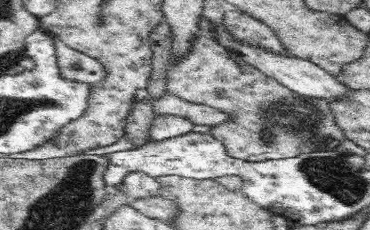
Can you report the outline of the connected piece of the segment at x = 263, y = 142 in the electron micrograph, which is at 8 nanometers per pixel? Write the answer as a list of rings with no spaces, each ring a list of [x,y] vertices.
[[[201,34],[196,37],[190,53],[172,64],[165,74],[166,89],[172,95],[232,114],[230,121],[210,129],[210,135],[219,139],[228,156],[248,162],[291,158],[309,152],[331,151],[346,140],[329,101],[294,93],[248,63],[246,77],[232,75],[240,73],[242,65],[236,63],[234,55],[228,55],[228,50],[208,35]]]

